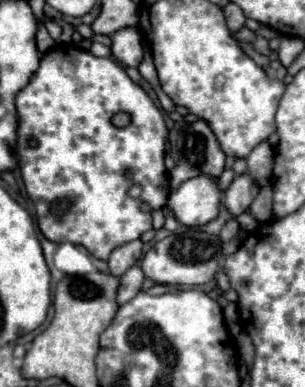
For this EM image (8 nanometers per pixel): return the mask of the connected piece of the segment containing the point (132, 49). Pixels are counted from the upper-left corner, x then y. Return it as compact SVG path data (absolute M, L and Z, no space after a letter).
M123 28L111 36L113 56L129 68L137 68L143 60L143 46L137 28Z

